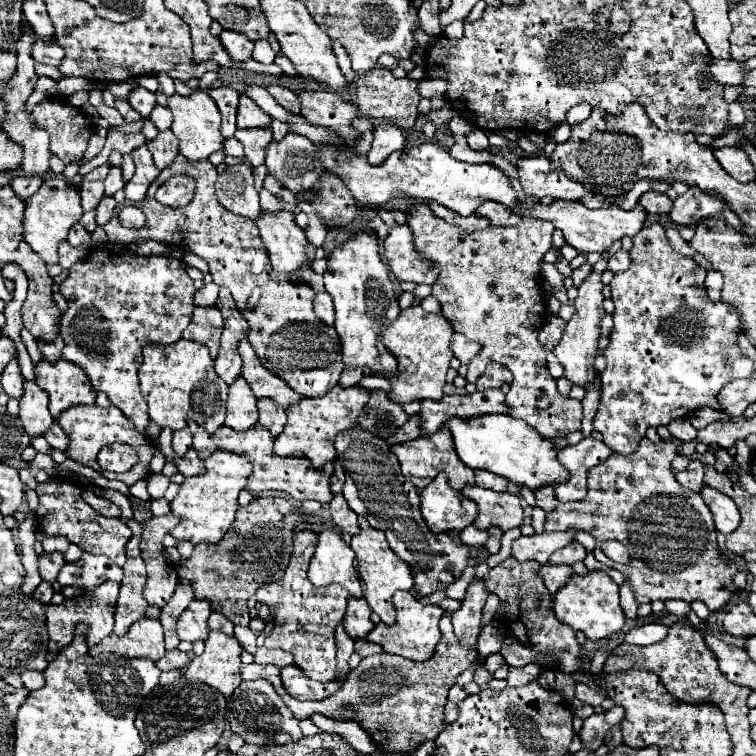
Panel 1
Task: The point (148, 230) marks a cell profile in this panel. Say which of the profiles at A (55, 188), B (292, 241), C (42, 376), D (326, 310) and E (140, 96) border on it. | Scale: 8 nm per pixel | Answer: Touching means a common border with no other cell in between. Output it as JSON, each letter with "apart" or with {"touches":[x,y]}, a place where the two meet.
{"A":"apart","B":{"touches":[267,253]},"C":"apart","D":{"touches":[317,315]},"E":"apart"}

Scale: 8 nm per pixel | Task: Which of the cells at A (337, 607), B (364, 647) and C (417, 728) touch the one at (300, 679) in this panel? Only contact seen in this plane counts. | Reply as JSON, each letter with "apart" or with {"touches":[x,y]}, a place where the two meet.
{"A":{"touches":[309,677]},"B":"apart","C":{"touches":[300,700]}}

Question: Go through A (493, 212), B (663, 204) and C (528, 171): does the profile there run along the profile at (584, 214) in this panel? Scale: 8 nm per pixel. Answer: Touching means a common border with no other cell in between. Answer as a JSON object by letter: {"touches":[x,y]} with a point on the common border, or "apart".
{"A":{"touches":[515,213]},"B":{"touches":[642,207]},"C":{"touches":[566,200]}}

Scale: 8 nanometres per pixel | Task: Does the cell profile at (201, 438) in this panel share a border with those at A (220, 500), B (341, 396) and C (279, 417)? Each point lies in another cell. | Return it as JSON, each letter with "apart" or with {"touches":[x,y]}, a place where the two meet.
{"A":{"touches":[237,454]},"B":{"touches":[293,455]},"C":{"touches":[267,429]}}

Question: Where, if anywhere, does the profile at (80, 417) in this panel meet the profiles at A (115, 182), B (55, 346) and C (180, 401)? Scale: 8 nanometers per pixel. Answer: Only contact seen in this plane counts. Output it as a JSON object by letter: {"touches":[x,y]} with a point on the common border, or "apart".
{"A":"apart","B":"apart","C":"apart"}

